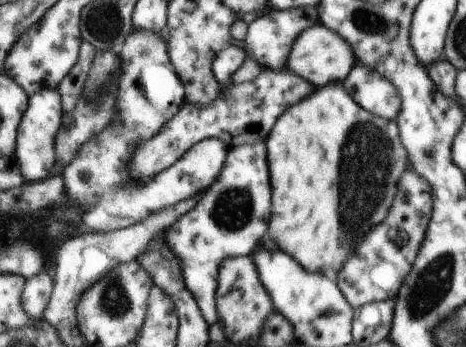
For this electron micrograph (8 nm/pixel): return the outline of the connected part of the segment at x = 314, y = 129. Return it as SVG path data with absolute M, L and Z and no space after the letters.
M330 83L325 87L315 88L315 91L310 96L287 108L287 111L278 117L276 124L269 132L265 145L267 146L267 161L271 182L272 216L270 216L270 226L268 226L270 240L273 240L278 249L289 254L309 273L323 274L324 268L332 268L334 272L339 273L343 264L355 252L355 247L359 242L362 242L367 233L388 216L398 190L398 181L407 170L410 170L409 154L401 141L397 122L380 118L364 110L364 108L354 102L354 99L349 95L349 92L346 92L342 84Z

